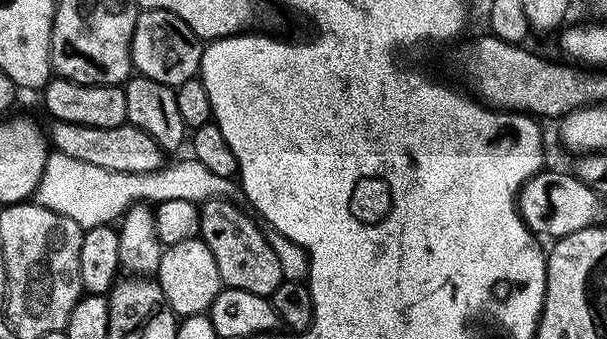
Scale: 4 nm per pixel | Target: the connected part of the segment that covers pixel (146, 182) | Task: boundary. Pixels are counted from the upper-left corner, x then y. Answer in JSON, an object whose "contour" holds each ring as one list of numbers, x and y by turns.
{"contour":[[54,151,46,155,44,172,41,175,40,184,37,187,36,191,34,192,33,200,34,203,43,205,45,208,51,210,53,213,59,213,60,216,71,218,72,221,75,221,75,223,79,225,80,228,82,228,82,231,86,232,93,228,106,227,107,225,110,225,115,221,118,221,122,216,124,216,126,210,133,207,135,204,139,203,158,204,163,201,174,201,175,198,183,198,184,201,191,201,196,204,201,204,204,203,206,200,232,197,231,194,233,192,236,193,236,190,237,186,232,177,213,174,211,173,211,170,207,169,207,166,203,166,201,162,192,158,186,158,186,160,175,162,169,166,168,164,165,164,157,168,155,171,147,171,144,172,143,174,127,174,126,172,123,171,104,170,102,167,94,166,87,162,79,162,78,159,69,158,62,152]]}

